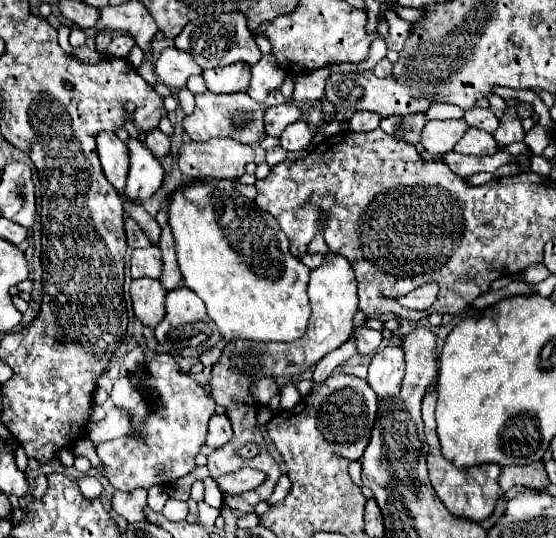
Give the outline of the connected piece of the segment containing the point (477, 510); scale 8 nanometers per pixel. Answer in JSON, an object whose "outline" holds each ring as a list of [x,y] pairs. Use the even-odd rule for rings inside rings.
{"outline":[[[436,390],[428,392],[422,400],[422,418],[426,424],[426,438],[428,438],[428,474],[430,474],[430,484],[436,490],[438,498],[446,504],[446,508],[454,514],[454,516],[466,516],[474,522],[480,522],[484,518],[488,518],[494,510],[496,500],[504,494],[504,490],[498,484],[498,476],[502,466],[498,464],[480,464],[474,468],[454,468],[454,464],[446,462],[446,458],[440,452],[440,440],[436,436],[436,422],[434,422],[434,410],[436,410],[436,400],[438,394]]]}

